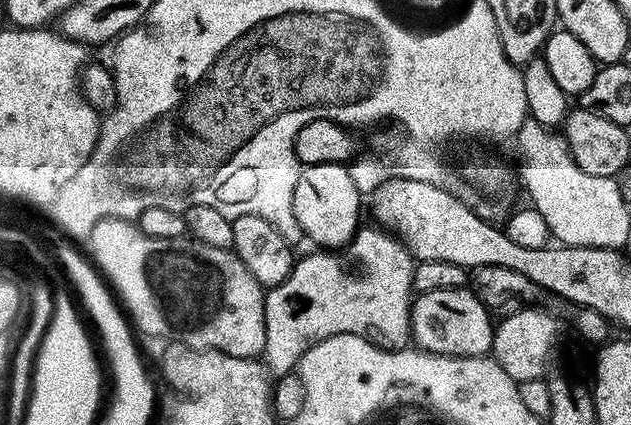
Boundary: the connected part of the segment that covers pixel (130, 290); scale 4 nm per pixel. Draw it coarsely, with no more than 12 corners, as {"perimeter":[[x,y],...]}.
{"perimeter":[[106,218],[94,265],[130,321],[258,359],[264,287],[235,251]]}

